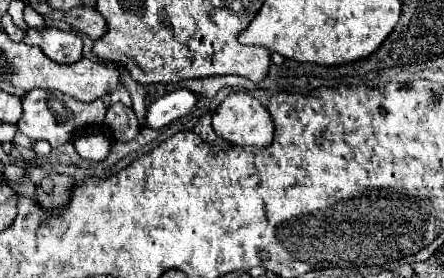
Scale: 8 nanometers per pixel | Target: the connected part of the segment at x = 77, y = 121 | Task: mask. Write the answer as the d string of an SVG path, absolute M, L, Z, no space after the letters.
M33 89L27 95L23 95L21 103L23 103L23 115L17 121L17 129L33 141L37 141L37 139L49 141L51 147L69 143L73 139L75 131L101 125L105 119L105 113L107 113L103 99L95 99L95 101L87 103L87 101L77 101L73 97L67 97L59 91L49 91L49 89Z

